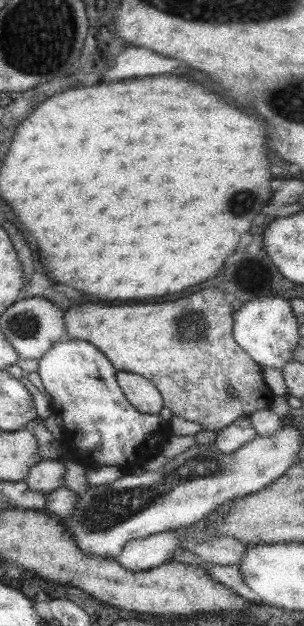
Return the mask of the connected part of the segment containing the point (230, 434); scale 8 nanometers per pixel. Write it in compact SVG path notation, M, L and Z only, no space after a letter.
M242 416L226 428L217 431L215 443L222 453L232 454L238 448L242 448L246 442L252 442L256 436L257 432L252 426L251 416Z

